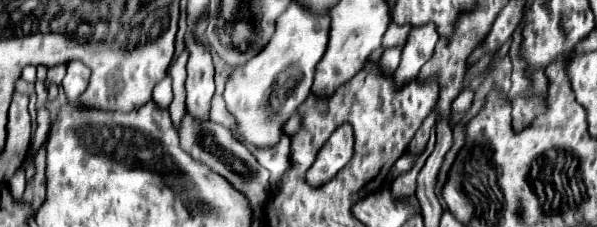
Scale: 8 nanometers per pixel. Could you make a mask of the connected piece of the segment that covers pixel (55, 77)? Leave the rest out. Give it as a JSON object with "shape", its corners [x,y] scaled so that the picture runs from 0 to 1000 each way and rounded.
{"shape":[[[97,282],[97,291],[90,291],[90,300],[84,300],[80,308],[80,344],[77,344],[77,361],[80,370],[104,370],[104,344],[107,344],[107,326],[111,326],[111,282]]]}

